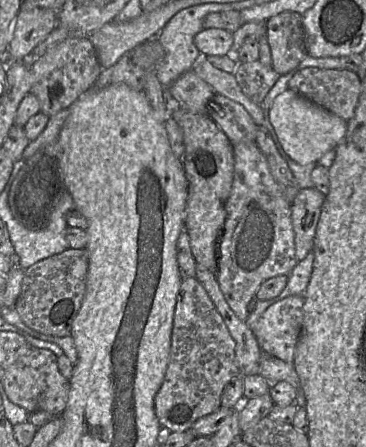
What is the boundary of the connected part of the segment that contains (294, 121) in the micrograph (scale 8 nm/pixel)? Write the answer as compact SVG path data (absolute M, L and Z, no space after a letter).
M286 90L274 99L269 110L269 121L283 151L300 165L315 163L325 153L335 149L348 127L348 121L292 90Z

